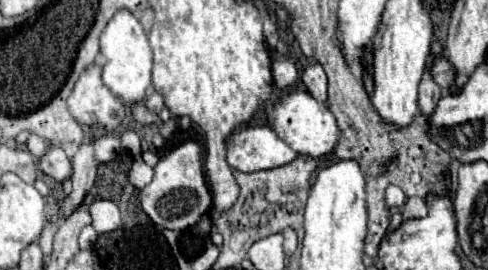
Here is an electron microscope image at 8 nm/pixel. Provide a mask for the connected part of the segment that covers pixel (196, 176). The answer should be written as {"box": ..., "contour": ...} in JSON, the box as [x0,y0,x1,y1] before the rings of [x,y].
{"box":[140,142,212,230],"contour":[[[186,142],[160,158],[160,162],[154,166],[152,182],[140,190],[140,204],[156,226],[170,230],[194,226],[202,214],[208,212],[212,206],[212,196],[200,166],[200,146],[196,142]]]}

